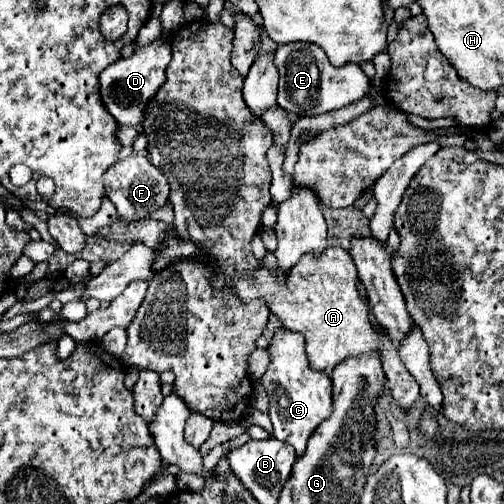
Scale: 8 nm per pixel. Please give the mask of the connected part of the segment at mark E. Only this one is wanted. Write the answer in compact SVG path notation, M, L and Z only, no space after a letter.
M289 42L281 44L275 52L275 66L279 70L279 96L277 102L283 110L297 116L315 116L325 114L355 100L363 98L369 92L369 78L363 74L359 64L345 64L335 68L329 64L325 52L317 44L307 42Z

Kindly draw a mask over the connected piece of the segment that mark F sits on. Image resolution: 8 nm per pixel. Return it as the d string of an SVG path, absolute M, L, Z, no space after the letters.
M133 154L125 160L119 160L105 172L103 178L105 178L105 194L115 204L119 218L125 222L137 222L137 220L151 218L151 214L155 210L159 210L167 204L167 198L169 198L167 178L159 168L155 168L149 162L147 156Z

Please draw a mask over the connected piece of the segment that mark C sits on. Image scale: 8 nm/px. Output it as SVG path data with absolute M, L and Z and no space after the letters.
M277 330L275 336L271 338L269 346L269 366L267 372L255 380L255 388L265 388L269 396L269 416L273 422L273 436L277 440L283 440L291 444L301 456L305 452L305 444L317 424L325 420L331 414L331 380L327 372L313 372L307 362L307 352L305 352L305 338L299 332L291 330Z

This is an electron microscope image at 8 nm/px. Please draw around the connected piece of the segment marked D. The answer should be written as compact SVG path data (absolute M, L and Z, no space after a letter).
M161 36L153 44L137 48L133 56L121 58L113 64L109 64L101 74L99 74L99 92L101 100L107 108L107 112L119 122L127 126L137 126L143 116L143 108L147 100L157 92L157 88L165 82L165 68L171 60L169 52L169 38Z

